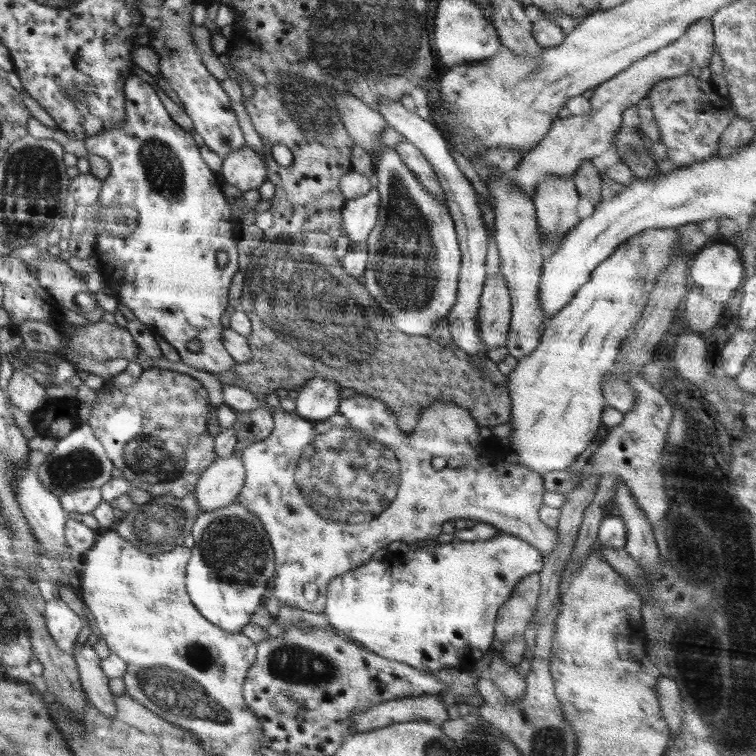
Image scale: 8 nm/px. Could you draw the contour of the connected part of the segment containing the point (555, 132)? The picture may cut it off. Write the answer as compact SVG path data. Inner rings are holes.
M701 18L690 25L678 38L659 48L656 52L633 62L626 70L599 84L590 99L592 110L583 115L557 118L543 139L527 153L519 165L509 172L513 181L527 197L535 195L536 187L546 175L572 178L574 172L583 161L597 160L608 149L614 149L613 140L623 125L622 113L635 108L642 99L647 98L650 90L658 81L676 78L688 74L698 74L699 70L708 66L715 50L713 23L711 18Z

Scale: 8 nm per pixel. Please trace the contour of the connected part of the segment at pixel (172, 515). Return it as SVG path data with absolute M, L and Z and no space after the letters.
M193 493L184 497L174 497L171 495L161 495L153 497L146 504L135 505L132 510L124 513L112 530L118 533L124 540L134 544L134 548L139 548L146 554L170 552L173 548L183 545L184 538L190 534L194 522L201 514L200 508L194 498Z

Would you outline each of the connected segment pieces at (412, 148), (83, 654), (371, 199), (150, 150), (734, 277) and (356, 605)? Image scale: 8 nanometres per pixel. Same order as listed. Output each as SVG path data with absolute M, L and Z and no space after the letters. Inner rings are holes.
M405 138L398 144L395 144L394 148L396 152L399 152L400 158L404 161L404 164L415 174L415 177L418 177L423 187L428 189L437 199L445 202L443 188L439 183L434 169L426 160L422 151Z
M85 643L73 654L77 664L81 687L87 694L88 700L108 718L116 716L114 694L108 688L109 678L101 667L101 659L94 647Z
M376 187L357 199L347 200L342 211L342 230L354 244L367 241L370 232L377 225L381 196Z
M132 74L125 82L124 113L125 121L122 124L119 124L110 130L106 129L104 132L99 132L96 136L91 136L84 140L84 142L86 150L90 155L102 156L102 158L105 158L110 163L110 174L102 181L103 188L99 194L98 202L100 202L101 207L107 207L112 203L130 203L138 211L138 224L140 224L140 226L138 226L130 236L126 236L124 240L120 240L120 237L116 236L116 234L98 231L97 229L95 236L98 238L98 242L96 242L95 255L98 257L100 262L110 264L116 269L117 273L122 273L121 280L123 284L121 285L119 292L117 292L116 299L120 303L123 303L126 308L129 308L132 311L132 314L138 318L138 320L140 320L140 322L144 324L144 326L148 328L155 337L158 336L158 338L166 340L170 346L173 346L176 349L176 352L180 355L184 364L212 374L230 371L231 368L234 368L234 365L238 363L224 348L221 334L225 328L222 326L221 318L223 312L226 310L226 306L228 306L228 290L232 278L234 278L234 274L239 271L237 242L241 235L240 231L242 230L243 224L233 215L230 205L226 202L226 197L224 196L222 188L220 188L215 181L216 175L208 165L204 163L204 159L202 159L200 151L198 151L199 147L194 142L194 139L192 139L192 133L184 131L182 127L172 120L160 101L158 94L156 94L155 88L144 82L136 74ZM218 252L224 252L224 254L228 256L228 262L226 262L224 266L218 264ZM194 340L200 342L200 348L196 351L188 349L188 344L194 342Z
M713 240L711 244L696 255L689 265L689 282L692 287L699 288L706 296L725 303L734 294L734 290L741 289L742 261L737 242Z
M504 531L499 533L494 538L487 538L480 541L460 541L453 539L438 540L438 545L430 542L428 546L423 546L420 550L410 550L406 554L406 560L394 560L394 564L386 564L386 562L378 562L378 560L371 559L366 564L361 564L360 567L346 572L342 577L336 576L334 580L328 584L327 597L323 613L327 616L328 622L345 636L353 638L354 642L364 644L362 648L372 650L376 654L380 654L387 659L394 659L401 663L409 664L422 672L433 672L447 669L449 667L460 666L460 664L472 663L474 664L478 659L484 655L488 655L491 644L495 638L495 622L497 619L498 609L510 598L510 593L514 591L514 586L524 580L526 576L540 573L543 567L543 554L534 545L518 538L517 536L508 534Z

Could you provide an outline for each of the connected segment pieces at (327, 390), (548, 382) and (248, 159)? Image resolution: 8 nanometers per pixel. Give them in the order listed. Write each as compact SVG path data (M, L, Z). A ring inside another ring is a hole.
M310 379L298 389L295 411L304 419L326 420L336 414L346 392L333 380Z
M672 227L649 228L645 229L640 236L635 236L632 240L628 239L626 244L621 243L618 245L617 249L612 253L612 256L606 258L602 264L598 264L598 268L592 271L590 278L578 289L578 292L575 292L572 300L551 319L547 320L540 339L540 344L538 344L530 355L518 360L516 368L508 375L509 381L507 384L511 398L511 419L508 423L512 424L512 433L508 437L511 442L511 450L507 452L507 455L516 466L528 468L530 472L536 472L536 474L542 476L552 471L568 470L577 458L582 455L582 452L586 451L586 448L594 441L596 433L603 427L601 416L606 405L602 390L603 376L609 372L609 369L614 368L621 342L630 335L637 320L644 312L648 298L650 298L650 292L654 289L657 278L661 276L661 272L667 270L667 266L669 266L671 260L673 260L673 254L681 248L681 246L678 245L678 240L676 240L678 239L676 235L678 235L678 231Z
M245 145L223 160L221 174L242 192L258 189L267 181L267 166L263 157Z

